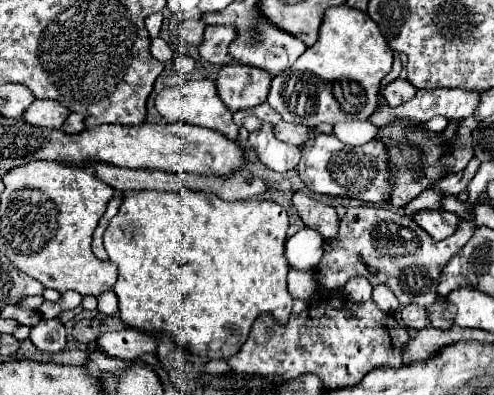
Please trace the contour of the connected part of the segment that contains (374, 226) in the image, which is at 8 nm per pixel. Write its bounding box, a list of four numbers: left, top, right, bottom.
[316,206,474,306]

